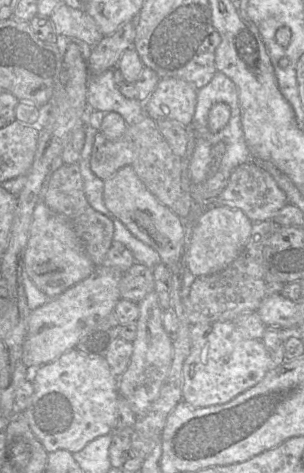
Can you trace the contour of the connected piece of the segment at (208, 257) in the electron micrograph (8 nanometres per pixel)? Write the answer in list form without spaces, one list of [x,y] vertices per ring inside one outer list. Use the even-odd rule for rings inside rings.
[[[211,205],[191,226],[191,240],[184,255],[184,266],[195,277],[212,275],[227,268],[244,249],[252,221],[237,208]]]

